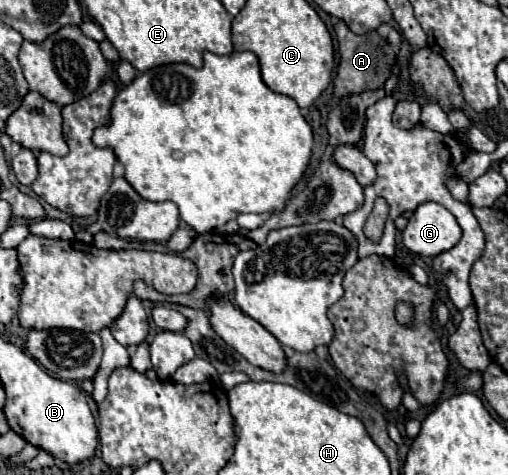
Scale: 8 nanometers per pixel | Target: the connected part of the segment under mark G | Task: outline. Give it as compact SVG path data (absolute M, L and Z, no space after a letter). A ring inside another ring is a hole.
M425 202L409 218L403 230L403 244L413 254L437 256L451 250L461 234L461 226L447 208L437 202Z

